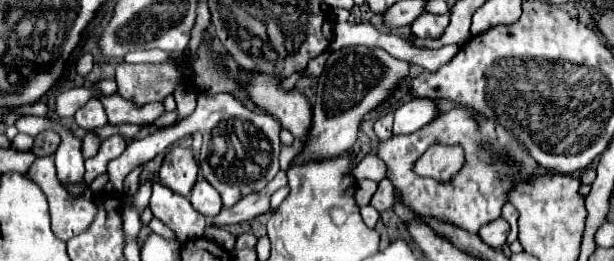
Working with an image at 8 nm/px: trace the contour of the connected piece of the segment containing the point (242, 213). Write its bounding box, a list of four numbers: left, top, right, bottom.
[213,170,287,226]

